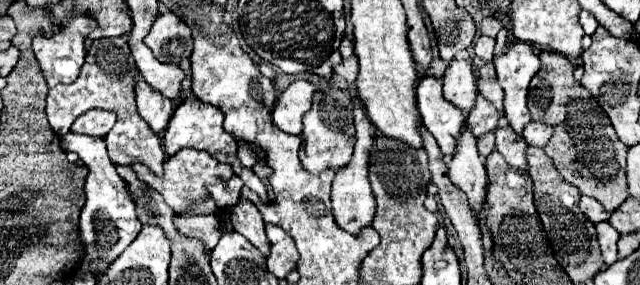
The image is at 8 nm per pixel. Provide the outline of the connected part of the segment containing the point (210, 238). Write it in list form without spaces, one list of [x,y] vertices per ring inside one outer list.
[[[217,210],[211,216],[191,216],[191,218],[177,216],[175,218],[175,228],[179,232],[183,232],[185,236],[189,236],[189,238],[201,240],[207,252],[211,252],[215,248],[215,244],[219,242],[219,238],[225,232],[231,232],[233,230],[231,218],[227,216],[225,210],[223,212]]]

